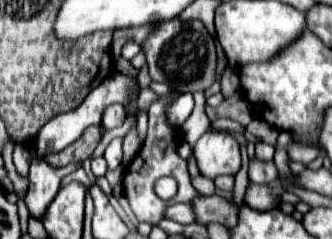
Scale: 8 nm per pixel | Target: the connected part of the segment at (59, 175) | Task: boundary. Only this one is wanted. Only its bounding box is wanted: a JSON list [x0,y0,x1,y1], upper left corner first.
[26,159,82,221]

